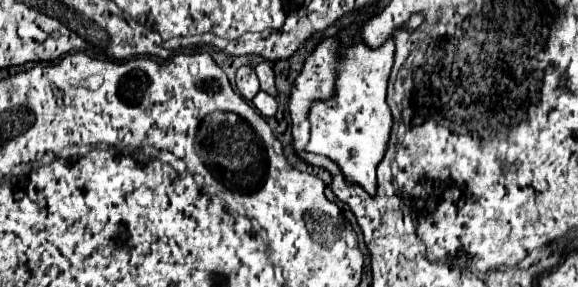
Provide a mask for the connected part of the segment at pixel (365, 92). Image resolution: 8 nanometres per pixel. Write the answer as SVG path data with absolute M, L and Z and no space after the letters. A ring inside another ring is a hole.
M386 40L380 48L372 50L362 42L354 46L344 44L342 64L336 82L336 98L328 102L314 102L310 122L310 142L306 150L324 154L334 162L340 162L348 182L360 182L370 194L376 192L376 166L386 152L392 114L386 104L388 74L394 62L394 42ZM354 150L354 154L350 154Z

